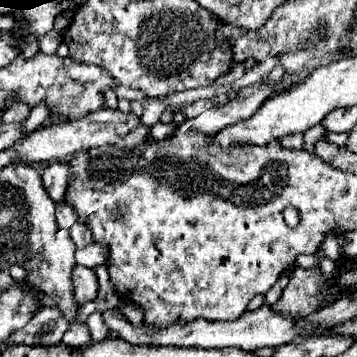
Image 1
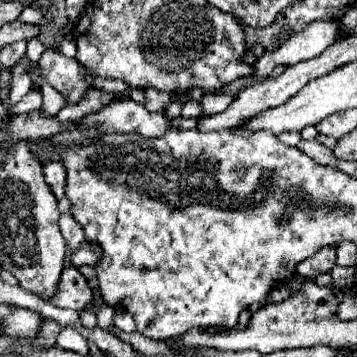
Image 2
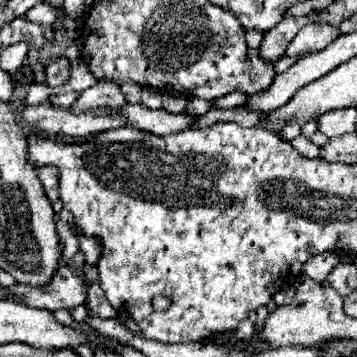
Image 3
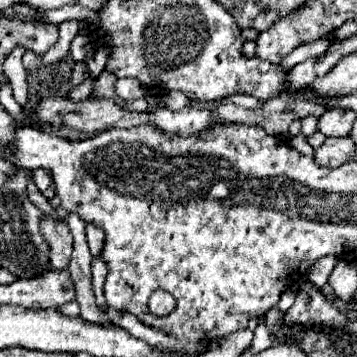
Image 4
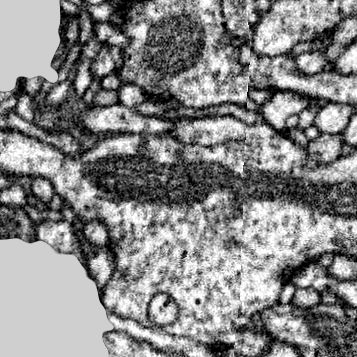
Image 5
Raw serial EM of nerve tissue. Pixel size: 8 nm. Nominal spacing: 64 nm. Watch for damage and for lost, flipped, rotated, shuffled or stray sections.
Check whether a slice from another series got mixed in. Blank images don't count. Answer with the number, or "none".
none

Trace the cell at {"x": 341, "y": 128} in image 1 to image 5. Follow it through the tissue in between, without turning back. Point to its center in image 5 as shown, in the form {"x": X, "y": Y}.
{"x": 333, "y": 119}

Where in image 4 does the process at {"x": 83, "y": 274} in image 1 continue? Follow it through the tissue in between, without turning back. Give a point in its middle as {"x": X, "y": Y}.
{"x": 48, "y": 291}

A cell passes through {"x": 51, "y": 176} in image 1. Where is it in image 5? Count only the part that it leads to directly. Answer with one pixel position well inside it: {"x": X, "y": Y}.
{"x": 41, "y": 189}

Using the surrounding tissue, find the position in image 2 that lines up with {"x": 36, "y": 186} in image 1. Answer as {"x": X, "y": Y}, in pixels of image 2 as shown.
{"x": 42, "y": 181}

